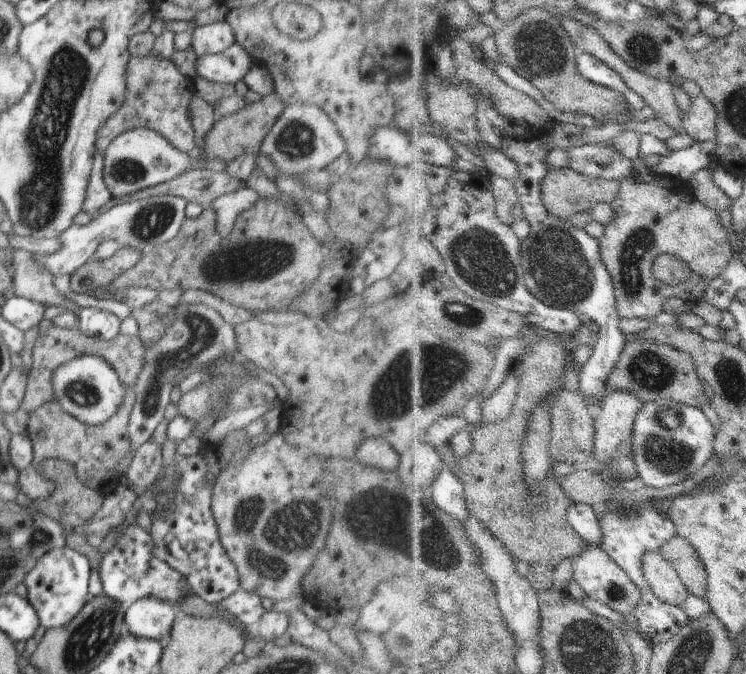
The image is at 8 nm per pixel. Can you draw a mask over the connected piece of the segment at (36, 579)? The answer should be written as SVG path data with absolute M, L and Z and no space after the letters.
M67 545L44 554L23 580L28 589L27 600L34 608L40 625L47 630L66 627L92 598L89 594L90 578L88 558Z

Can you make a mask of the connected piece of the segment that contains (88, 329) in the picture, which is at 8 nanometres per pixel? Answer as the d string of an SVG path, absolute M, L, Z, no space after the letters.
M81 308L76 326L88 337L111 340L119 335L121 320L112 314L98 308Z

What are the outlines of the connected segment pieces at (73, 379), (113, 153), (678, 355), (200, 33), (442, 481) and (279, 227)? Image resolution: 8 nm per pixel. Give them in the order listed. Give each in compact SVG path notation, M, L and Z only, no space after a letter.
M78 356L58 366L51 377L53 396L70 417L88 425L106 423L121 406L125 388L107 360L97 356Z
M134 127L115 137L105 149L103 173L105 183L111 190L112 197L125 198L139 195L146 187L166 183L187 169L216 168L226 170L227 163L204 161L195 154L188 154L176 149L164 136L147 127Z
M653 341L627 344L614 373L608 378L607 392L610 396L618 392L633 393L645 406L659 399L673 399L694 407L711 404L691 354Z
M226 20L198 26L192 32L190 49L198 56L224 52L235 44L235 35Z
M453 466L447 467L432 486L432 498L438 508L453 518L466 522L471 516L464 482L455 474Z
M259 196L251 208L243 211L226 235L222 235L217 226L217 215L213 209L204 209L197 218L186 218L178 235L168 243L160 245L156 251L143 253L141 259L110 285L92 292L96 299L110 299L115 293L130 288L146 288L157 292L167 289L204 290L212 295L227 301L232 305L242 308L251 308L252 315L259 311L287 310L293 300L305 294L307 287L313 283L321 272L321 264L337 264L331 260L334 252L325 257L321 252L321 243L303 223L303 214L296 208L279 198L263 198Z

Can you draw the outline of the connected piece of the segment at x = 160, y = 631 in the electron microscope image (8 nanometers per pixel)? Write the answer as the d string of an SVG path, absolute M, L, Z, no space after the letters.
M155 597L142 598L124 611L133 638L154 640L162 648L168 645L173 624L180 614L176 607Z

